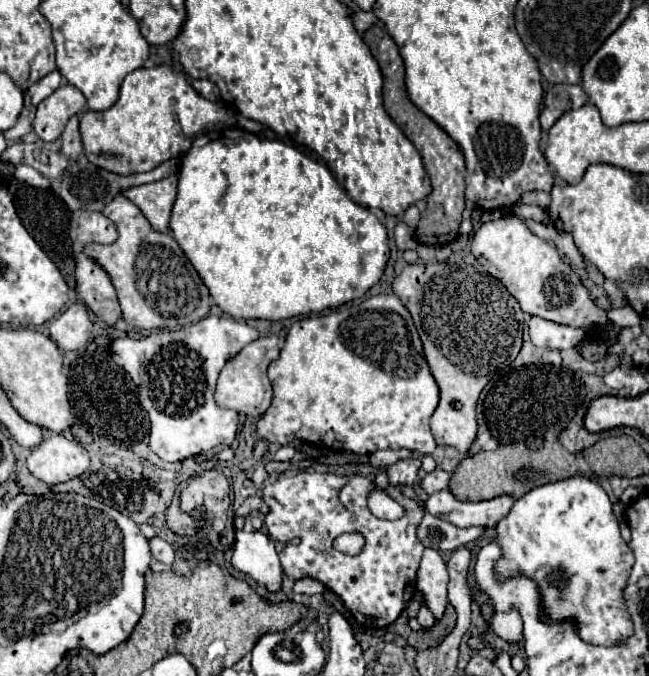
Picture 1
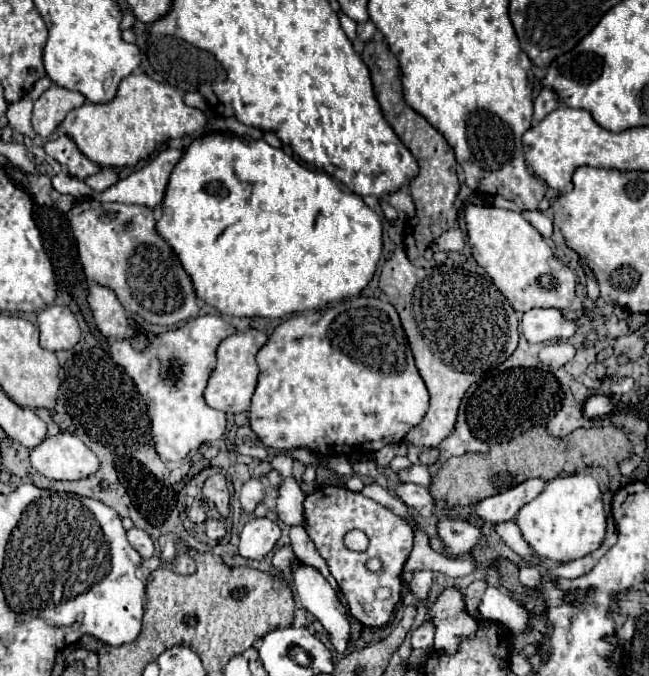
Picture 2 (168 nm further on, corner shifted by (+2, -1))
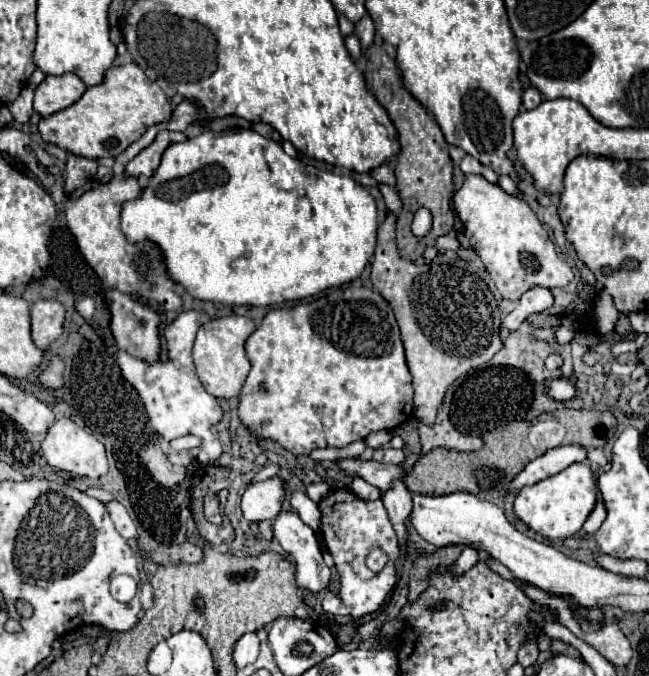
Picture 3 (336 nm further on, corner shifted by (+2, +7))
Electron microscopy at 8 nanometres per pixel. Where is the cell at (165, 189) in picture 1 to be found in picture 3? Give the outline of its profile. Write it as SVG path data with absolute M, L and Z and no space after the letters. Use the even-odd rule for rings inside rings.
M161 131L157 135L157 139L143 149L137 157L133 157L127 165L125 165L125 177L141 177L145 175L147 179L153 177L153 173L157 171L159 163L161 163L161 155L165 153L165 149L173 143L185 141L187 135L185 133L175 133L175 131Z

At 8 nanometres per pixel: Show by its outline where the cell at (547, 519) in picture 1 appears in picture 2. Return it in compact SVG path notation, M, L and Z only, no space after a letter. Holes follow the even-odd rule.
M585 473L551 479L545 491L519 511L517 527L539 557L573 561L589 555L589 551L595 551L603 543L607 531L605 509L597 481Z

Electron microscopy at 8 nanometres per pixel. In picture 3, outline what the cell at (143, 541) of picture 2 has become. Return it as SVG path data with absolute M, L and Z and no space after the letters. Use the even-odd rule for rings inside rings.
M117 501L107 503L107 511L109 511L109 515L111 515L111 519L113 519L115 527L117 527L117 531L125 539L129 539L129 541L137 541L139 539L137 529L135 529L135 523L133 523L133 519L129 517L129 513L125 511L125 507L121 503L117 503Z

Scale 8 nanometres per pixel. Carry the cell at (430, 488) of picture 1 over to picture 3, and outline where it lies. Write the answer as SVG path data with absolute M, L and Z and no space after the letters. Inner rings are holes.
M381 447L381 449L375 449L375 453L373 453L373 461L377 461L377 463L401 465L401 463L405 461L405 453L403 453L403 451L397 451L397 449L393 449L393 447L389 447L389 449Z

